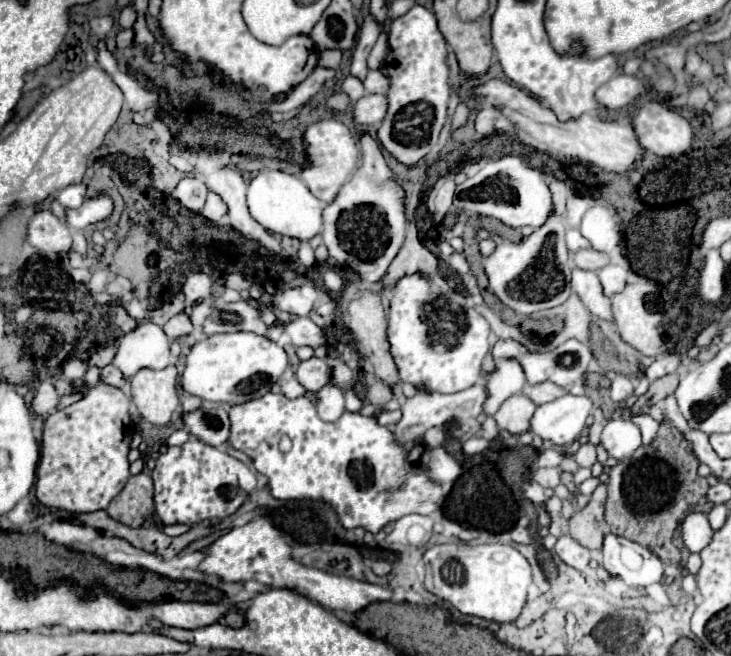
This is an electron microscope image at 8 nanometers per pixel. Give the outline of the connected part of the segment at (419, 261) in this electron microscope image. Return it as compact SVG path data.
M410 220L408 232L406 232L406 242L400 248L398 256L392 260L382 282L386 286L394 286L400 278L416 274L416 272L426 278L434 278L434 274L438 272L438 258L422 246L418 232L416 232L416 224L414 224L414 220Z

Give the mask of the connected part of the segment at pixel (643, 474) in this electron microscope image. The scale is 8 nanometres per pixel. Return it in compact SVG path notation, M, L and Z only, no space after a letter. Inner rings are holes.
M670 424L660 426L658 438L650 446L640 446L630 458L620 460L608 472L608 502L604 518L610 532L652 550L664 564L680 564L680 548L672 544L674 528L666 526L666 504L696 506L710 484L698 476L698 458L686 438ZM620 514L636 514L636 520L620 520Z

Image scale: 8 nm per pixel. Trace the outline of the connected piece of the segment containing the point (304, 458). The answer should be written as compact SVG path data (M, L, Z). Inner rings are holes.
M274 392L236 404L228 414L232 422L230 446L246 452L254 460L254 468L268 476L274 498L330 502L346 530L364 526L376 534L388 522L406 514L430 514L446 500L442 486L430 482L424 472L412 472L412 464L400 444L396 444L392 432L380 426L374 416L344 412L336 422L324 422L318 418L310 398L300 396L290 400ZM284 434L292 438L290 452L280 452L278 448Z

